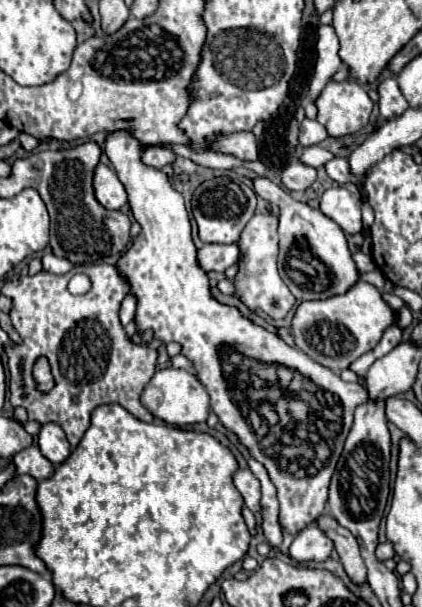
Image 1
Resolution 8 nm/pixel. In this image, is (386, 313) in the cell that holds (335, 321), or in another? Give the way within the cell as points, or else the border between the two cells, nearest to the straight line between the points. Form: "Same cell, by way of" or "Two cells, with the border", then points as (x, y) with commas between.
Same cell, by way of (360, 319)

